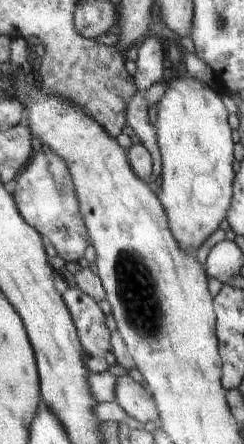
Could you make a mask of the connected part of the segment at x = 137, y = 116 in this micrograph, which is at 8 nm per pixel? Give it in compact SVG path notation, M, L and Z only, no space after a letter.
M139 91L131 99L125 111L127 125L134 130L135 135L140 138L146 150L149 150L153 162L153 175L155 178L161 176L162 172L162 151L159 149L159 144L156 144L157 130L152 130L154 126L148 120L148 104L146 104L145 92Z

